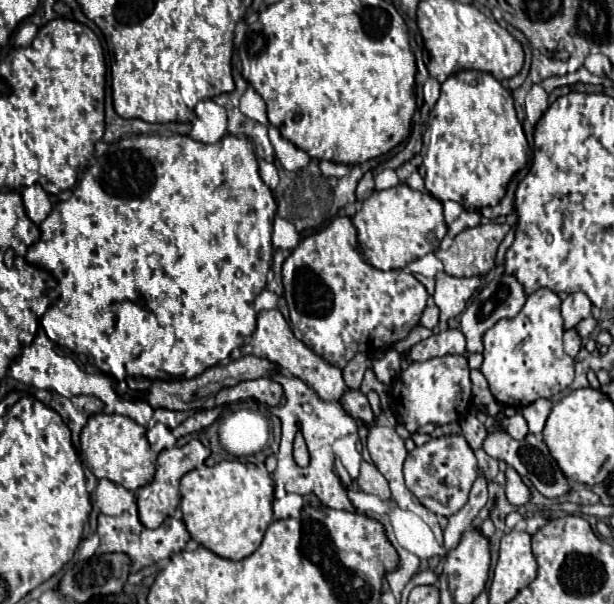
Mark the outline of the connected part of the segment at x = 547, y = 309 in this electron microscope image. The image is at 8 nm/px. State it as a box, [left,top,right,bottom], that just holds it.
[481,289,575,409]

